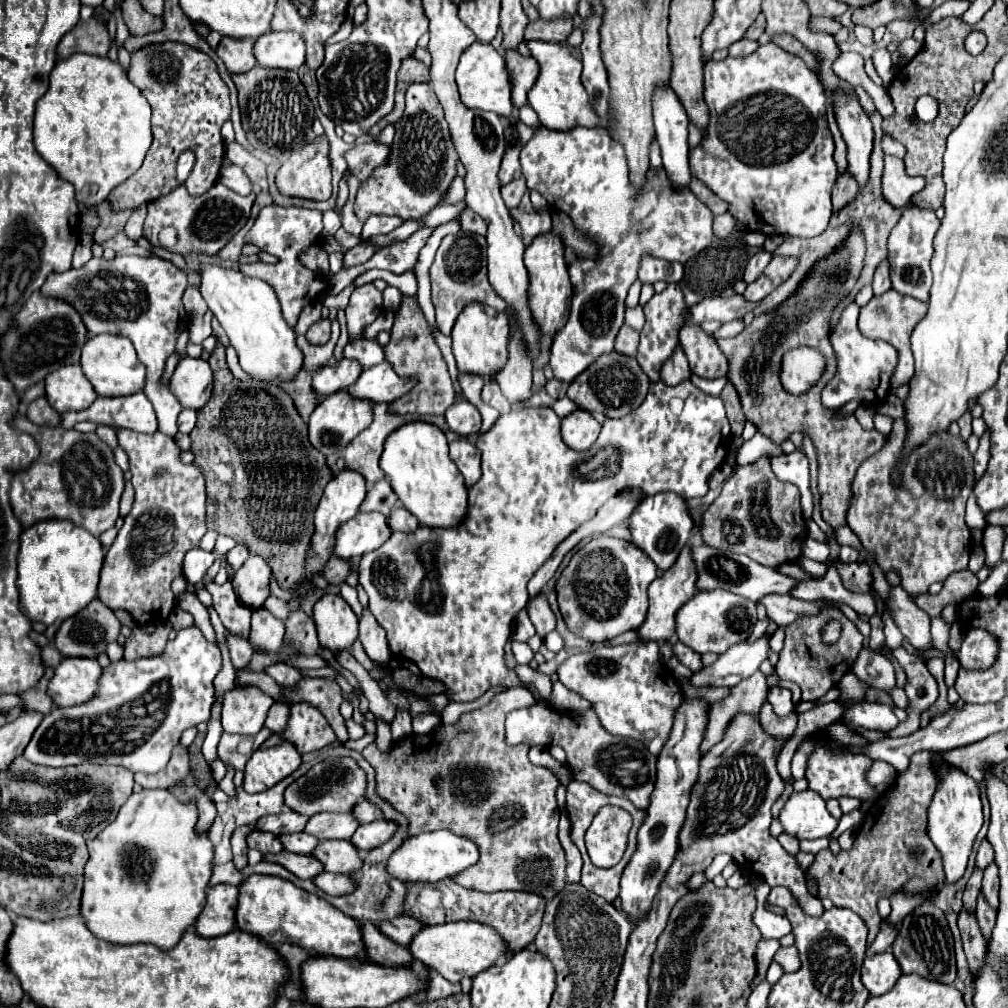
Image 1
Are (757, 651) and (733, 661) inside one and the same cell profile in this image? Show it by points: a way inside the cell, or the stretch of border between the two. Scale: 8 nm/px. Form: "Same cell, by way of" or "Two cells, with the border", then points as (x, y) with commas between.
Same cell, by way of (744, 650)

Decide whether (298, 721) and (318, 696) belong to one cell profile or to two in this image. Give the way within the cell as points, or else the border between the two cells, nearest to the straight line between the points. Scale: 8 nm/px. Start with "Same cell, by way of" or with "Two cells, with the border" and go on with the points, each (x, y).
Two cells, with the border (290, 706), (305, 702), (320, 709), (321, 713), (324, 713), (327, 721), (331, 724), (338, 741)

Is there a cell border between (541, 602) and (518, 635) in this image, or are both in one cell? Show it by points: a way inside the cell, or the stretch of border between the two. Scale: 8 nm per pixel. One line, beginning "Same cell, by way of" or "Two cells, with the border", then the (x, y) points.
Two cells, with the border (527, 605), (528, 614), (531, 623), (533, 623), (533, 625), (535, 626), (536, 634)

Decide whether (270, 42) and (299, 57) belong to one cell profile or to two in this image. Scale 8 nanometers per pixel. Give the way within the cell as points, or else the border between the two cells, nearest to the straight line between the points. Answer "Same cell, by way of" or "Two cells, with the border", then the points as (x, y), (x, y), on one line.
Same cell, by way of (285, 48)

